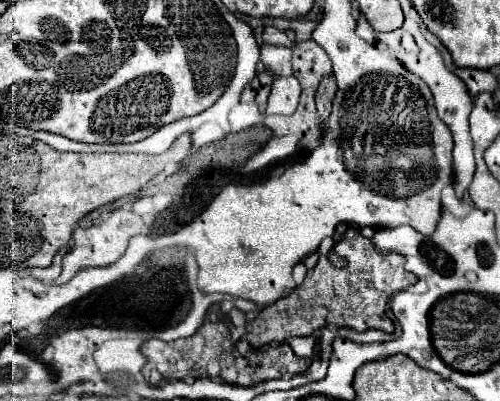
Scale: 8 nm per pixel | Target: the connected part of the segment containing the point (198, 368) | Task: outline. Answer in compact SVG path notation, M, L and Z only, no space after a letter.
M205 321L197 333L191 337L183 337L171 343L163 343L159 339L149 339L141 345L143 355L147 357L147 363L143 367L143 377L149 379L149 373L155 369L161 373L161 381L177 381L177 379L221 379L225 383L231 383L231 357L235 357L237 347L231 341L229 327L225 321L219 323L209 323Z

